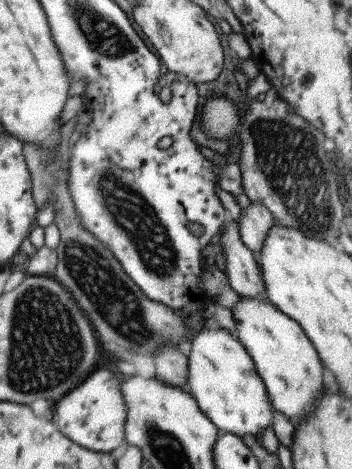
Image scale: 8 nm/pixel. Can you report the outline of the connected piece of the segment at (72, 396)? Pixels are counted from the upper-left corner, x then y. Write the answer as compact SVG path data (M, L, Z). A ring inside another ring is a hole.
M98 369L64 398L56 400L56 410L53 411L58 430L72 442L94 452L110 453L124 444L127 408L121 395L121 380L113 371Z

